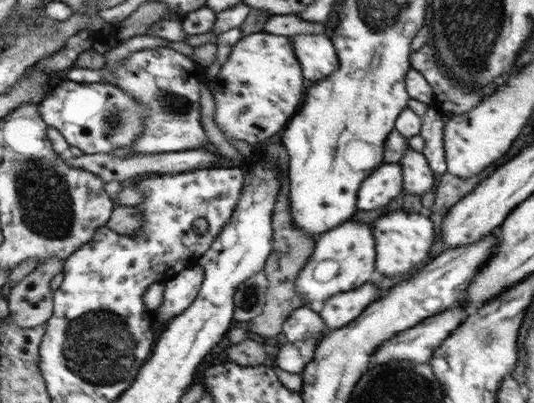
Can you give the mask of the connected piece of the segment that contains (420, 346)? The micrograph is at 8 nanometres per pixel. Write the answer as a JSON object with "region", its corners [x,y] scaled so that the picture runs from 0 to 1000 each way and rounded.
{"region":[[[867,754],[850,757],[843,764],[831,774],[818,777],[811,787],[798,789],[788,804],[781,804],[773,816],[760,819],[757,826],[749,826],[736,844],[719,849],[721,854],[708,868],[706,883],[693,898],[693,908],[723,903],[738,893],[768,893],[783,903],[803,898],[828,856],[828,846],[839,839],[850,819],[858,816],[858,809],[876,789],[884,772],[876,759],[867,759]]]}

